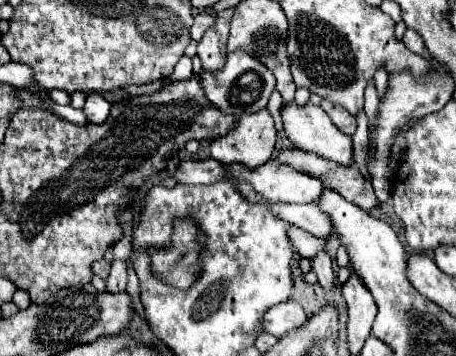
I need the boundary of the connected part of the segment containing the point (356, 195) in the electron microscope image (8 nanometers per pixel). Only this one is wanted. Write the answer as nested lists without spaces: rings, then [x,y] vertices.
[[[297,147],[281,149],[277,153],[277,161],[319,179],[325,187],[337,191],[347,201],[355,203],[365,211],[377,205],[377,197],[373,193],[371,183],[363,179],[357,167],[343,167]]]

